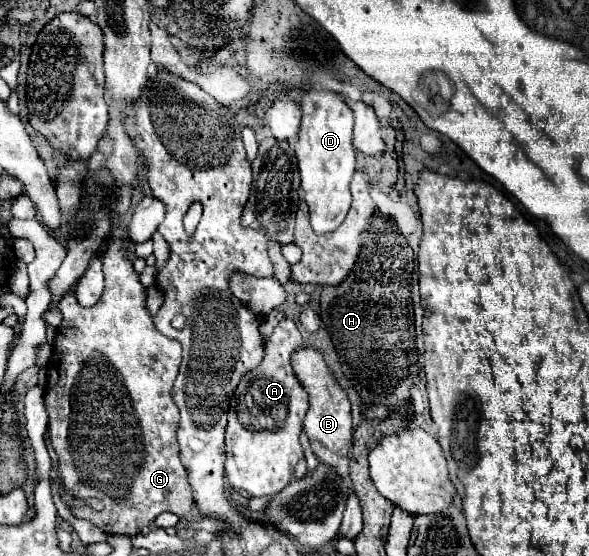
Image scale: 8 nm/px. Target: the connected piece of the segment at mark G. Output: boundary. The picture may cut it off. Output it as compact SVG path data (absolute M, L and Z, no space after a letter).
M113 212L111 216L111 234L107 240L107 250L103 252L103 274L105 274L105 290L101 294L101 300L97 300L97 304L93 304L93 308L81 308L81 304L77 304L77 298L73 292L65 294L59 310L63 314L63 322L57 328L55 340L53 340L53 354L49 358L49 388L45 390L45 406L47 406L47 414L49 414L49 440L51 446L55 448L57 456L59 456L59 466L61 466L61 474L63 474L63 486L69 490L69 494L77 496L77 498L99 498L103 502L103 510L95 512L89 506L83 506L79 510L75 510L77 518L85 518L89 522L93 522L97 528L101 528L105 534L123 534L123 536L135 536L139 534L143 528L147 528L151 522L155 522L155 518L163 512L171 512L177 514L179 518L187 518L191 514L193 508L193 490L189 484L189 474L185 472L185 466L181 464L179 458L179 448L177 448L177 424L179 424L179 410L171 398L171 388L173 382L177 378L177 370L181 364L181 344L177 344L177 340L171 340L167 336L163 336L161 332L157 332L157 328L153 328L153 318L145 306L145 288L139 282L139 274L133 270L133 264L127 256L127 240L123 238L123 218L119 212Z

